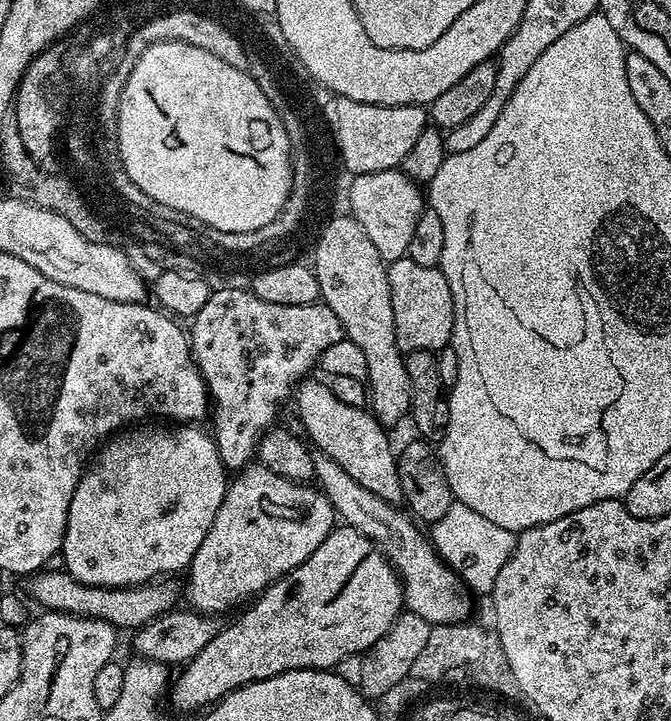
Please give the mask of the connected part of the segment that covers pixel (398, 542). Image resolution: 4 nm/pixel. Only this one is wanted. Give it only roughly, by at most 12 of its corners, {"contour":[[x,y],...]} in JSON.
{"contour":[[313,451],[315,483],[392,563],[404,608],[467,621],[465,585],[417,521]]}

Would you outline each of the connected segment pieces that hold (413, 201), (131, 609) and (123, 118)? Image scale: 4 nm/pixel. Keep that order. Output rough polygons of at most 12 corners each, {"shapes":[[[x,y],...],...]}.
{"shapes":[[[402,170],[352,176],[350,214],[386,262],[408,254],[426,196]],[[63,570],[27,581],[44,610],[135,630],[177,607],[172,582],[91,588]],[[158,42],[121,88],[131,187],[222,233],[289,203],[251,71]]]}

